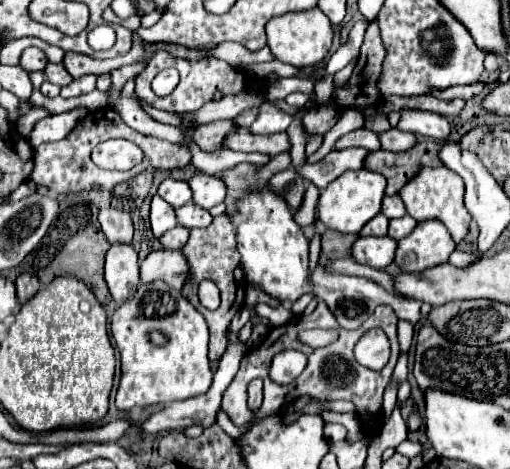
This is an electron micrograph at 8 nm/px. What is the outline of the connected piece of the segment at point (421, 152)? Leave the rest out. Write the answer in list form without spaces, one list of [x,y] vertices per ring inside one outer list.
[[[427,139],[417,143],[405,153],[385,153],[373,151],[365,159],[369,171],[377,171],[387,177],[387,195],[397,195],[403,185],[407,185],[423,167],[443,167],[439,161],[441,145]]]

